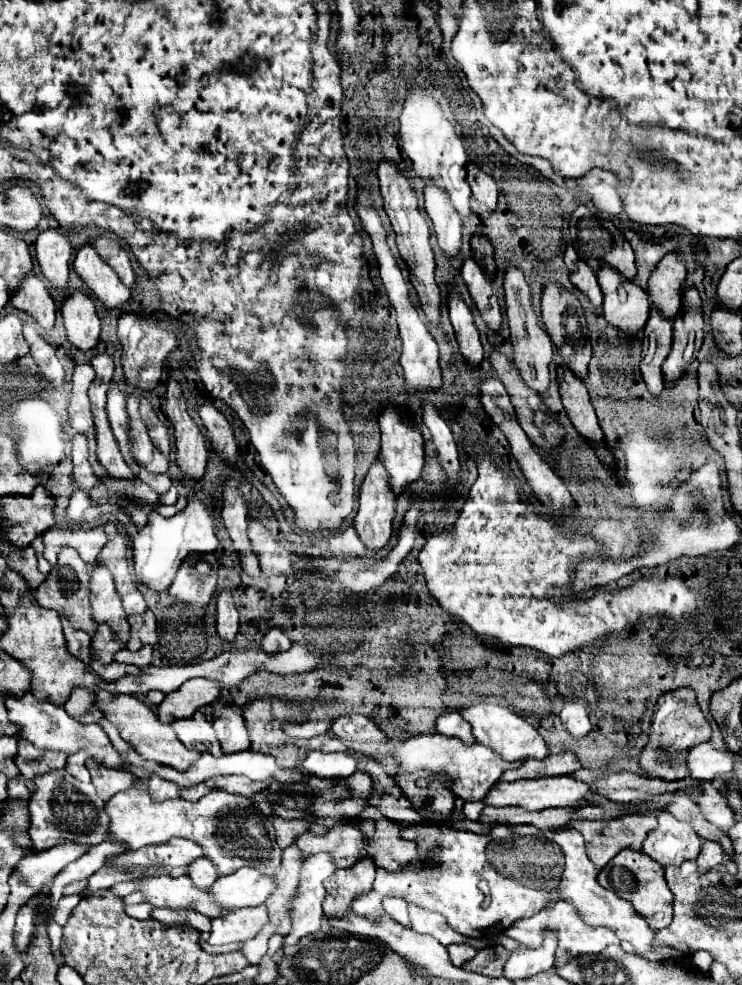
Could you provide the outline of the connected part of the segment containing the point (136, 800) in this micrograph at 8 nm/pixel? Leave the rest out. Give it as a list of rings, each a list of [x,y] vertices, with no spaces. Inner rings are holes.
[[[136,778],[134,786],[130,786],[126,792],[114,794],[106,802],[106,814],[110,816],[110,840],[88,848],[88,852],[82,858],[68,864],[54,878],[52,888],[50,888],[50,910],[46,910],[42,914],[42,916],[46,916],[44,926],[48,926],[52,922],[54,908],[56,908],[58,900],[62,898],[62,888],[66,884],[70,884],[74,880],[90,878],[96,870],[102,868],[104,858],[108,854],[122,852],[122,844],[128,846],[130,850],[138,850],[148,844],[168,842],[172,836],[176,836],[176,822],[182,822],[182,838],[188,838],[188,840],[200,844],[204,850],[204,856],[216,864],[220,876],[230,874],[230,872],[238,870],[240,866],[246,866],[246,864],[262,860],[262,858],[270,858],[270,862],[272,860],[278,862],[280,854],[282,854],[282,848],[276,844],[272,818],[264,816],[244,796],[228,794],[224,790],[212,790],[198,802],[188,802],[184,798],[154,802],[148,792],[148,778]]]

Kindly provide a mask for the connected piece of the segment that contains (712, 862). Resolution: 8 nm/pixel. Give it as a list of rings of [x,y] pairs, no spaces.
[[[704,840],[704,846],[702,846],[702,852],[698,854],[696,858],[696,864],[698,864],[698,870],[700,874],[708,872],[710,868],[718,866],[720,862],[724,862],[724,850],[718,842],[710,842],[710,840]]]

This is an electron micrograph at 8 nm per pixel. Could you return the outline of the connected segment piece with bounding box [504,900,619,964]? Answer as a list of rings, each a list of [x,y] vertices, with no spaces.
[[[562,900],[556,902],[552,906],[552,910],[550,908],[548,910],[543,909],[530,918],[516,921],[510,928],[506,929],[506,932],[504,931],[504,934],[530,947],[537,947],[539,941],[542,941],[544,934],[548,931],[554,932],[558,938],[556,960],[560,964],[566,962],[566,958],[570,960],[572,956],[578,956],[578,954],[598,954],[608,944],[619,943],[619,939],[613,930],[604,928],[604,926],[598,926],[598,928],[586,926],[586,922],[582,922],[582,914],[578,914],[578,910],[574,910],[574,906],[570,906],[568,902],[562,902]]]

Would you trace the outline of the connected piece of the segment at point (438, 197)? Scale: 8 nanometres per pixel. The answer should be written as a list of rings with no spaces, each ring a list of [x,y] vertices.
[[[428,182],[424,188],[424,208],[432,220],[440,248],[448,258],[456,256],[462,238],[460,216],[454,210],[454,206],[450,206],[450,198],[446,198],[446,190],[438,190],[434,182]]]

